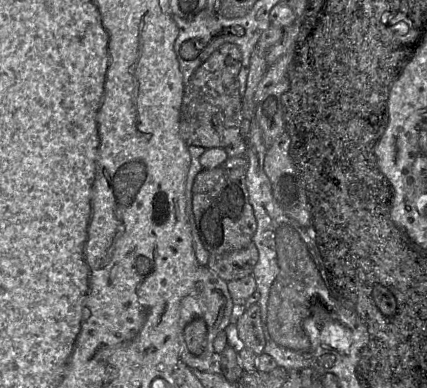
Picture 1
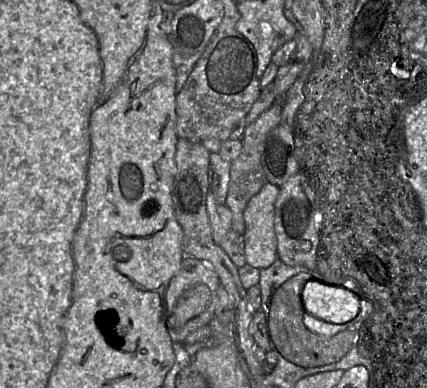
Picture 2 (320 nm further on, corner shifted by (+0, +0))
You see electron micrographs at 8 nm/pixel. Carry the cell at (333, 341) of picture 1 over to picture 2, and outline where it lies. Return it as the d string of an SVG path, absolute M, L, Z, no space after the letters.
M310 280L302 290L302 300L308 313L333 324L345 324L360 312L360 298L352 291L323 280Z

